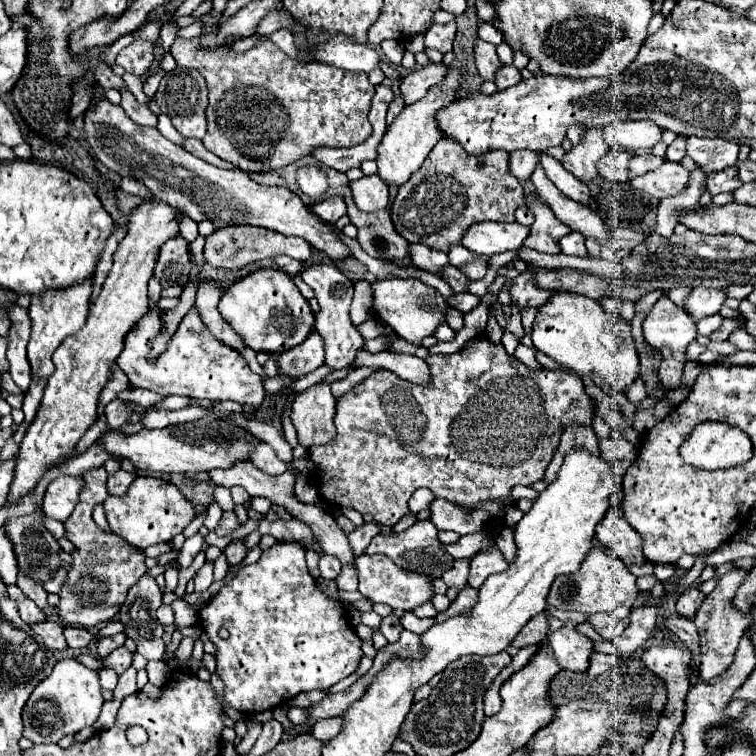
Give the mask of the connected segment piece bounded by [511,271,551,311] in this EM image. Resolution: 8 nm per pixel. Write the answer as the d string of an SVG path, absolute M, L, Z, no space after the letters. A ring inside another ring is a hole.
M529 271L521 273L515 279L515 285L511 287L511 299L519 307L519 311L539 307L541 303L545 303L545 299L549 299L549 295L551 295L551 291L545 291L545 289L539 289L533 285Z

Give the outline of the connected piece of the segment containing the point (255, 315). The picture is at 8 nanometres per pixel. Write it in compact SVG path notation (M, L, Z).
M255 269L245 277L223 281L223 295L219 301L221 315L245 339L245 345L255 351L285 351L305 341L309 327L315 325L313 311L307 299L299 293L293 279L281 269Z

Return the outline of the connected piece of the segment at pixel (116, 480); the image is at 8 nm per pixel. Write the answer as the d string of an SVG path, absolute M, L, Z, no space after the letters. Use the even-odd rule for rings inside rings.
M117 471L117 473L109 475L109 479L107 479L107 489L109 489L109 493L125 493L125 491L127 491L127 487L129 487L129 483L133 483L133 479L135 479L135 477L149 475L151 474L141 473L141 471L137 471L137 473Z

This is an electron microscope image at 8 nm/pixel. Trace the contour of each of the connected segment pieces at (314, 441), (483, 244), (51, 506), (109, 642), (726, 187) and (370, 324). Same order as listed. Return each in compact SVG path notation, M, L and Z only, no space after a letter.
M317 383L297 393L293 401L293 425L303 447L325 445L335 435L333 411L335 397L329 383Z
M475 223L465 233L465 247L481 255L497 255L503 251L519 249L531 227L513 223Z
M59 475L57 479L53 479L49 483L49 487L45 491L43 513L51 519L57 519L57 521L69 519L83 487L85 487L85 481L81 477Z
M119 633L119 635L115 635L115 637L105 637L103 641L99 641L99 643L97 643L99 657L105 657L105 655L109 655L113 649L121 647L123 643L125 643L125 635L123 635L123 633Z
M727 167L725 171L719 171L719 173L713 173L709 175L707 179L707 189L711 195L717 195L717 193L731 193L735 189L739 189L743 183L739 179L739 171L737 167Z
M370 318L356 328L364 339L374 339L393 333L393 329L376 318Z

